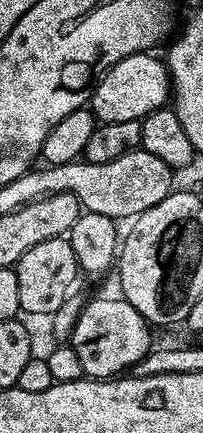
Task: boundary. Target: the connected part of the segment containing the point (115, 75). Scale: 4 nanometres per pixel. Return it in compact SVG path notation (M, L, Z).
M148 50L130 54L97 80L92 89L90 111L99 123L141 121L169 103L170 77L167 63L161 57L159 60L152 55L156 54Z

